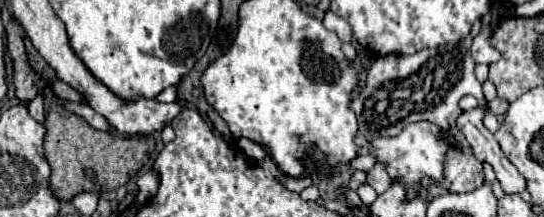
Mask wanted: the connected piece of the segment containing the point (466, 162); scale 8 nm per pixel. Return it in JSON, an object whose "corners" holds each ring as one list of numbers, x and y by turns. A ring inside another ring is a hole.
{"corners":[[449,149,445,179,451,193,473,191,483,185,483,165,467,149]]}

